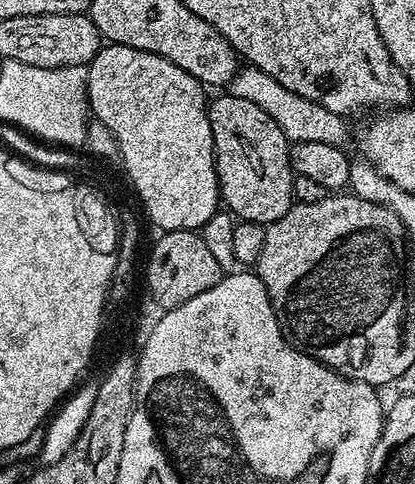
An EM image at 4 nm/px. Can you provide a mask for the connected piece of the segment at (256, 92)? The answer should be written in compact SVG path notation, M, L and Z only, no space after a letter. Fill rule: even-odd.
M248 64L237 69L230 83L230 92L238 96L238 100L250 100L250 104L258 104L258 108L262 108L262 112L266 112L266 116L270 116L270 120L274 120L278 128L282 128L289 143L311 140L340 146L348 134L344 127L345 119L341 115L330 112L330 108L322 108L320 102L298 96L298 92L290 92L290 88L282 88L282 84L274 80L274 76L266 76L266 72L262 72L257 66Z

